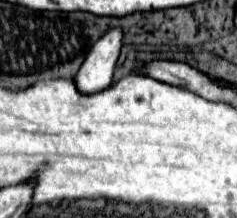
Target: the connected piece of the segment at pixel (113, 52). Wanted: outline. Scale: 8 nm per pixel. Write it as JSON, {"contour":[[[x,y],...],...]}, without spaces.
{"contour":[[[108,29],[88,51],[78,75],[76,85],[82,93],[102,91],[112,83],[114,65],[122,49],[122,29]]]}

